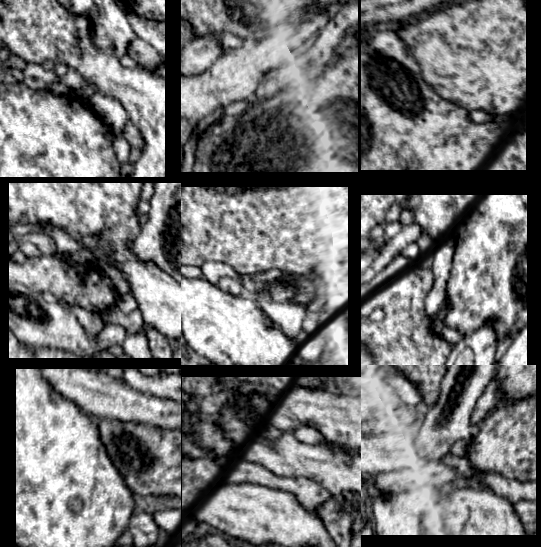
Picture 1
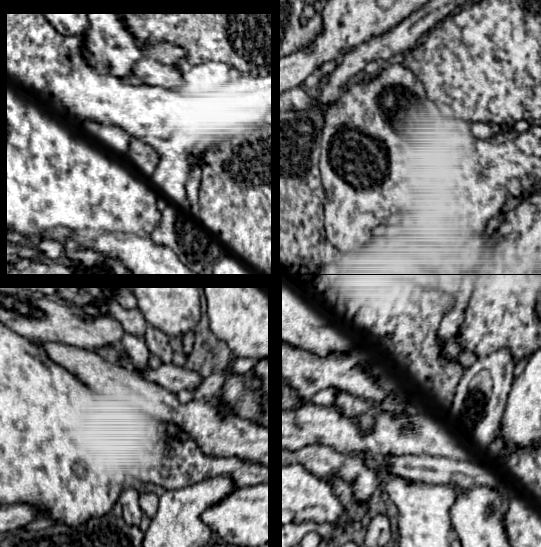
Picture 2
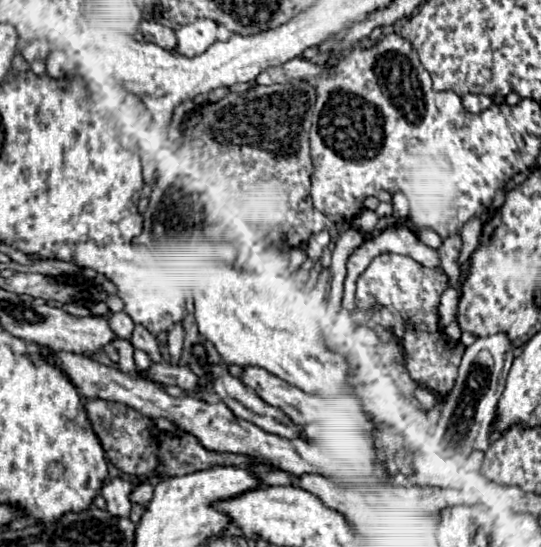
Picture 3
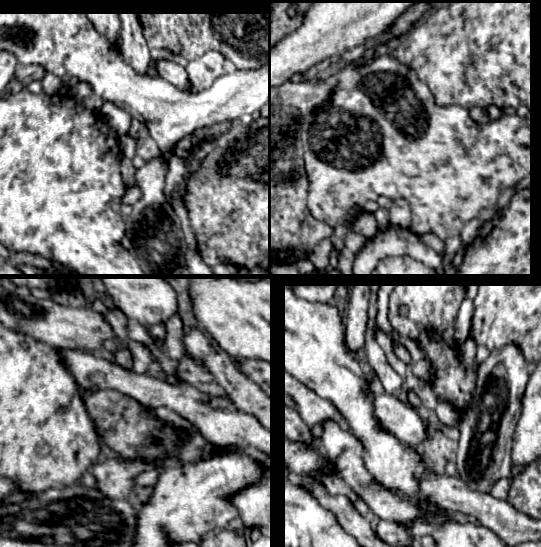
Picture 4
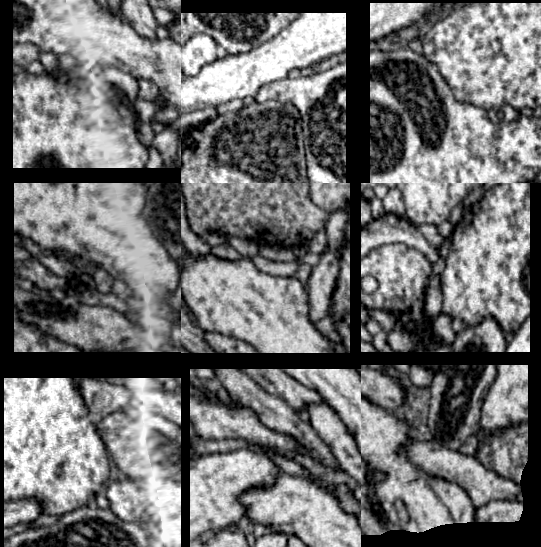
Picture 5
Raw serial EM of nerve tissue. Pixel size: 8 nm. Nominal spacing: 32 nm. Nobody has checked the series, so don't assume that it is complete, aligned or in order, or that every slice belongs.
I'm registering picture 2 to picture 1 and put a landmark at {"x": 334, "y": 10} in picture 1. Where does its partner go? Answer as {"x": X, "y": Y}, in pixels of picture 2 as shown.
{"x": 341, "y": 51}

